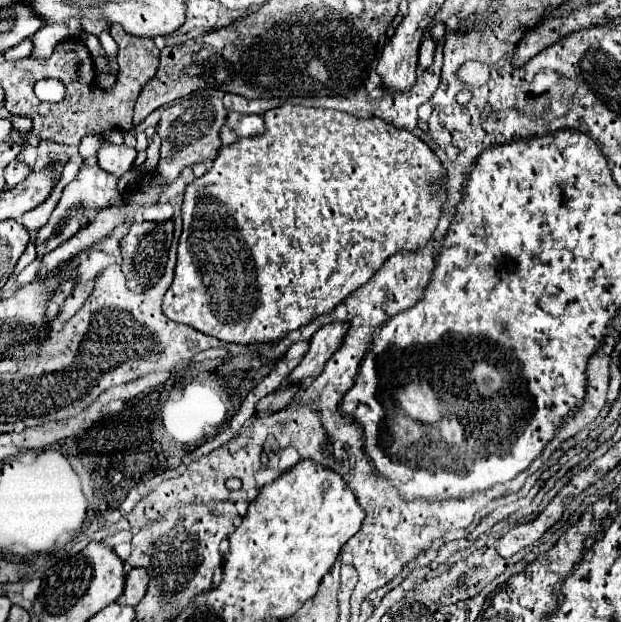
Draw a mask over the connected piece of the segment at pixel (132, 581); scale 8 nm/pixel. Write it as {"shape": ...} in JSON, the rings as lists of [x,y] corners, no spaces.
{"shape":[[[138,567],[138,569],[130,569],[126,573],[126,585],[124,585],[124,593],[116,599],[118,605],[138,605],[138,601],[142,599],[142,595],[146,593],[148,587],[148,573],[146,569]]]}

